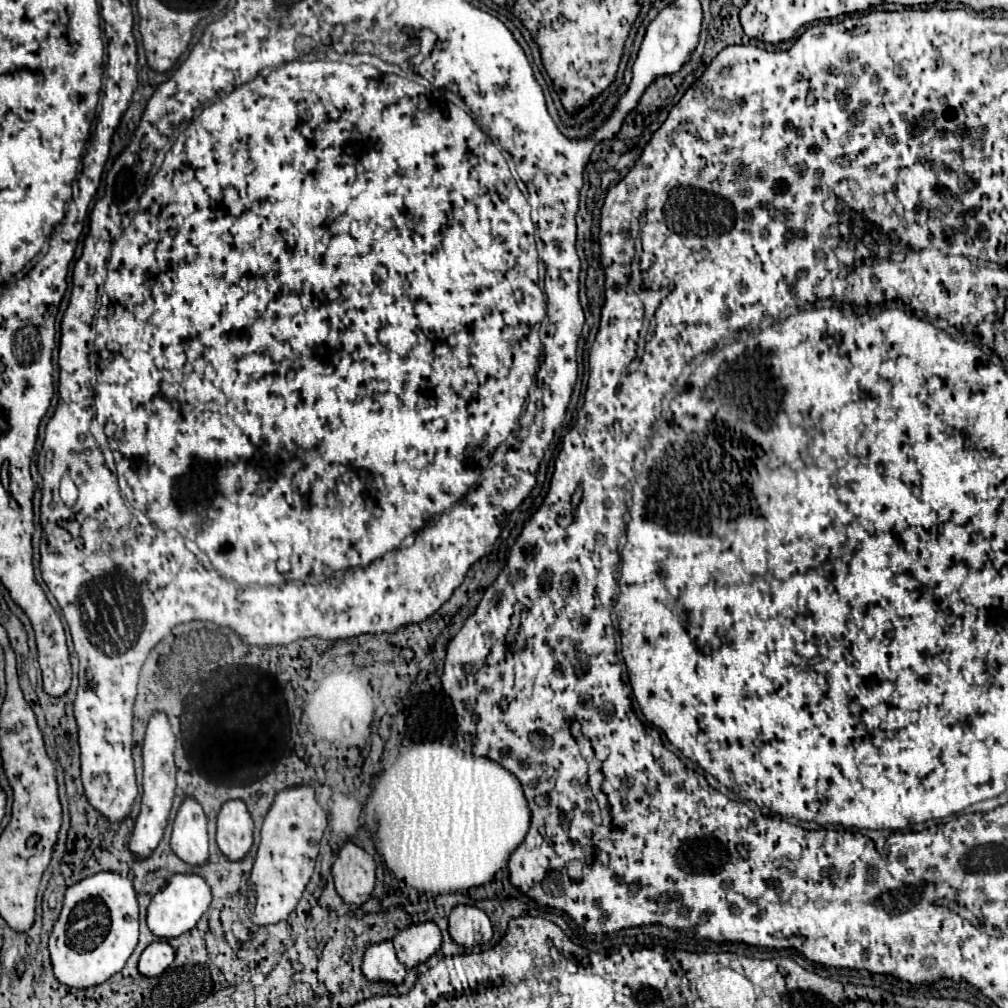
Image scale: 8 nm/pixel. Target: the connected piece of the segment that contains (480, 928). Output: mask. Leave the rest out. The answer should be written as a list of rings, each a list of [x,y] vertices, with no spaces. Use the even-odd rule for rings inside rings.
[[[456,906],[448,918],[448,932],[464,948],[490,942],[494,934],[486,912],[474,906]]]

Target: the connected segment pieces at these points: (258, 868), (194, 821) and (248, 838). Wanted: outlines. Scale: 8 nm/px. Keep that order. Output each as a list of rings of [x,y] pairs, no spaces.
[[[292,786],[276,794],[270,812],[264,818],[262,838],[250,876],[256,896],[254,924],[258,926],[278,924],[292,914],[314,872],[318,844],[326,826],[328,826],[326,814],[318,806],[314,790],[310,786]]]
[[[186,798],[172,826],[172,850],[186,864],[200,866],[208,860],[206,816],[194,798]]]
[[[230,800],[218,814],[218,848],[222,854],[238,862],[252,848],[252,818],[242,800]]]

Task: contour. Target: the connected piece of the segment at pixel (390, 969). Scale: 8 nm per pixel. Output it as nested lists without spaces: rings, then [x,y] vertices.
[[[390,940],[370,946],[366,950],[362,960],[362,972],[370,982],[386,982],[386,984],[402,984],[406,976],[406,968],[404,964],[398,962]]]

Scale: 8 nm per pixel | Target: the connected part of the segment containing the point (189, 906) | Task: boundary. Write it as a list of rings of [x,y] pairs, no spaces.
[[[174,874],[168,880],[168,884],[162,890],[158,890],[150,900],[148,918],[146,918],[148,928],[158,938],[180,936],[180,934],[184,934],[196,926],[200,916],[208,910],[210,900],[212,900],[210,886],[200,876],[196,876],[196,874]]]

